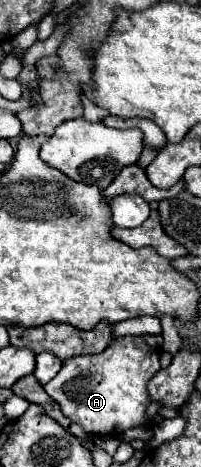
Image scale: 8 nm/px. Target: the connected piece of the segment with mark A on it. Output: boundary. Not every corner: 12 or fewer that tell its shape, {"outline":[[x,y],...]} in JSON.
{"outline":[[119,337],[45,385],[89,435],[147,419],[159,351]]}

